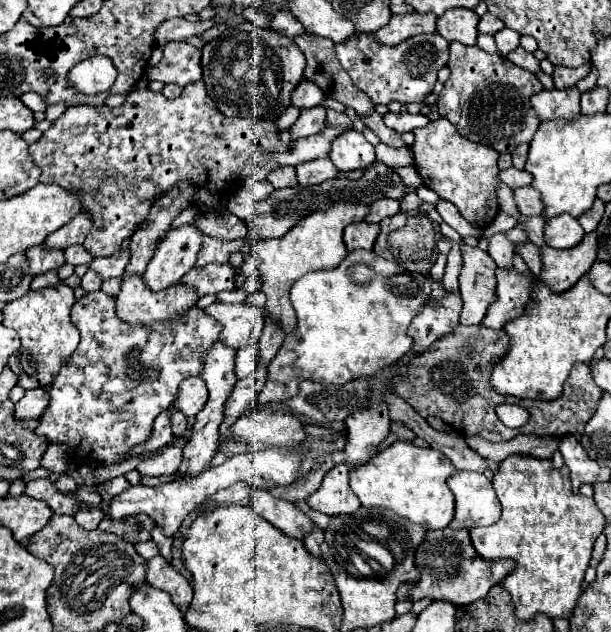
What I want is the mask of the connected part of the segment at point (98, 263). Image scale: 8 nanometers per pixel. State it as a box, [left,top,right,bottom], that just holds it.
[90,248,130,280]

